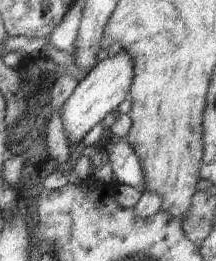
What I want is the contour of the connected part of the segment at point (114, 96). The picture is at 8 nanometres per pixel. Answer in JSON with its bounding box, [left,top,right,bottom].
[62,49,134,147]

